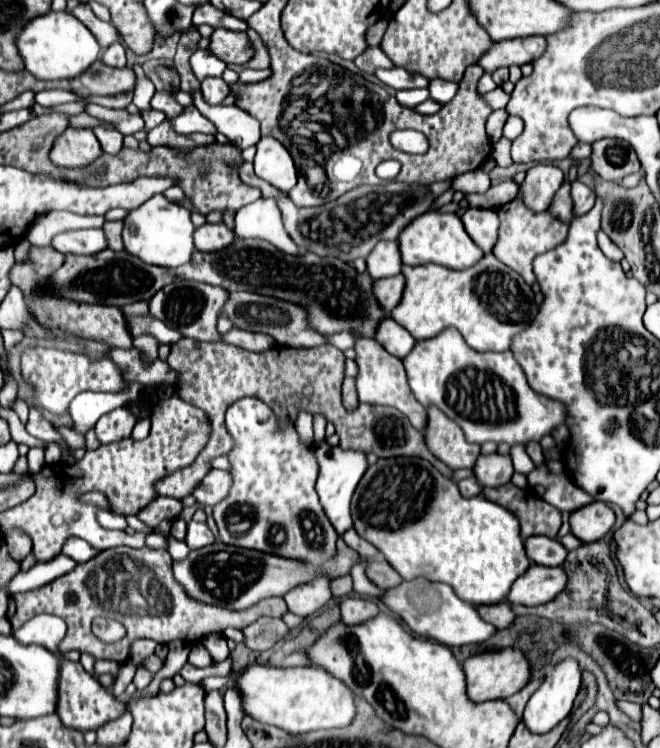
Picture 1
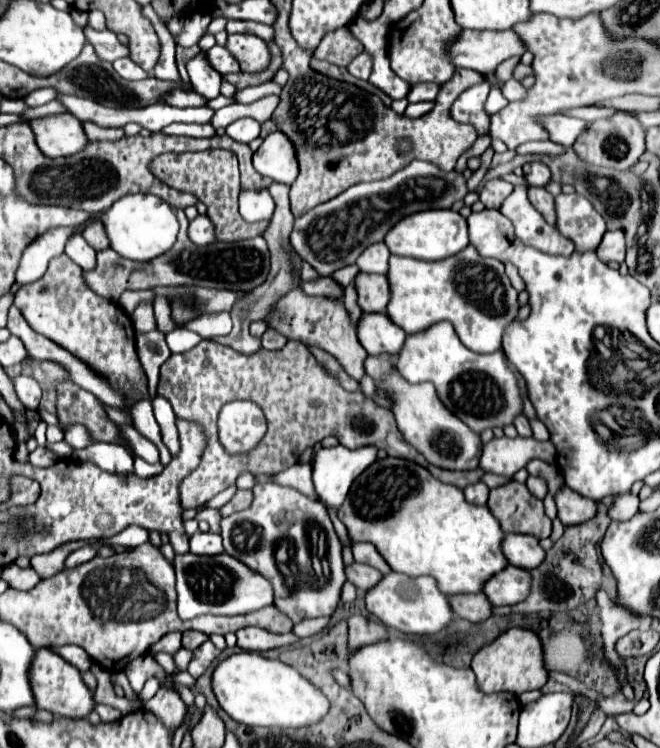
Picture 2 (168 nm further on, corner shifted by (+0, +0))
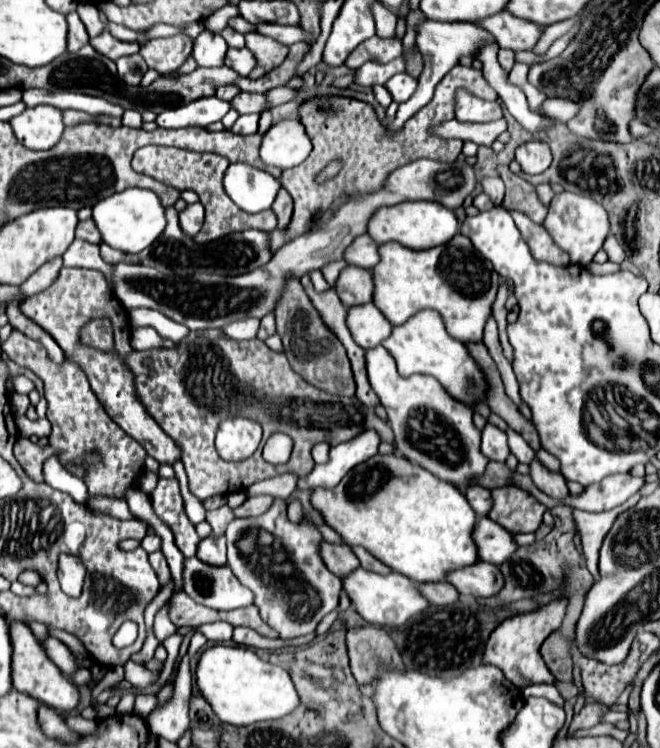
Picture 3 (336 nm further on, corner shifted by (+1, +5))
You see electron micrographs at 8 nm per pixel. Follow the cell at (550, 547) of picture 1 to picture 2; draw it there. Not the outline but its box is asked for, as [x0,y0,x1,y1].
[500,534,544,568]

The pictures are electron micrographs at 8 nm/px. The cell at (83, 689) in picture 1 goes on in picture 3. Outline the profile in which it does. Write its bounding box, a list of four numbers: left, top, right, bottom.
[9,621,79,711]

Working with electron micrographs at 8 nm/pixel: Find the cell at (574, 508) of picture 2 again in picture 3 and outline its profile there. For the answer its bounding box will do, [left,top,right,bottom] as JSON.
[531,459,569,499]

